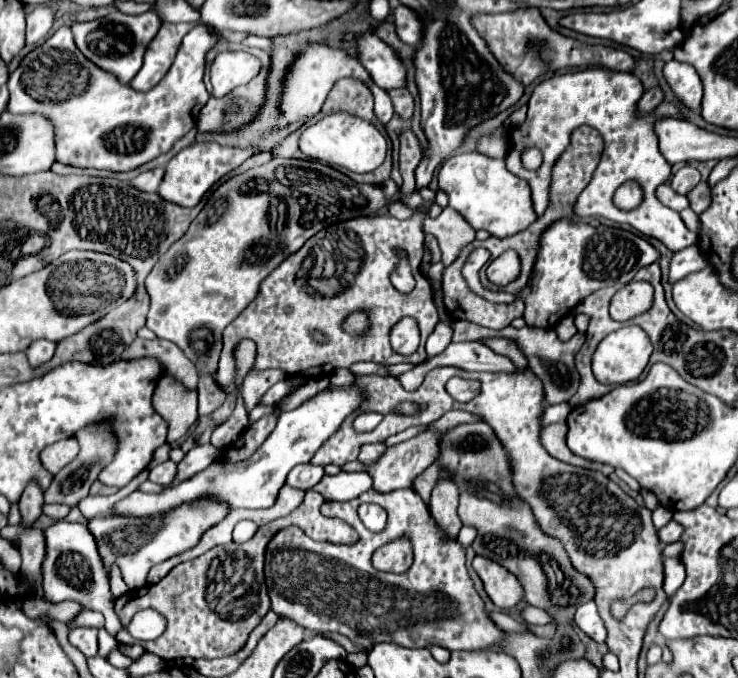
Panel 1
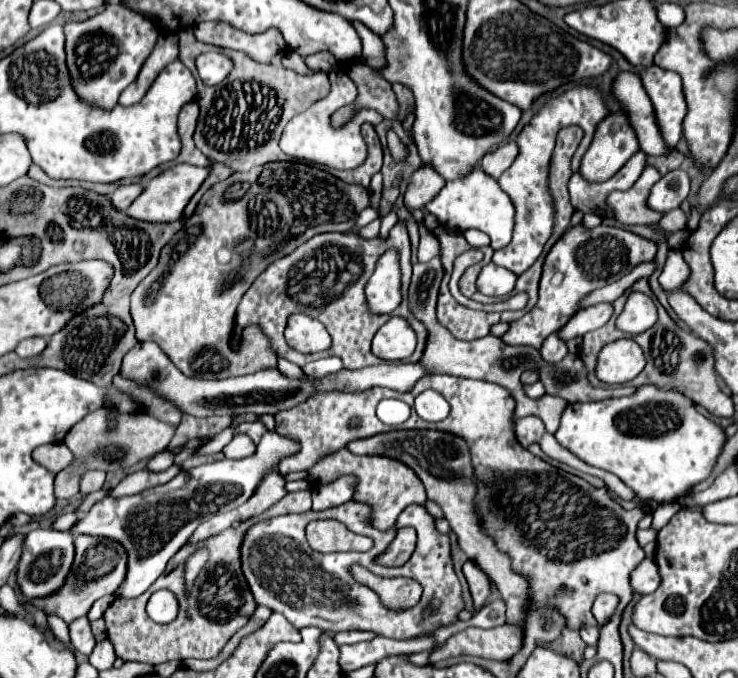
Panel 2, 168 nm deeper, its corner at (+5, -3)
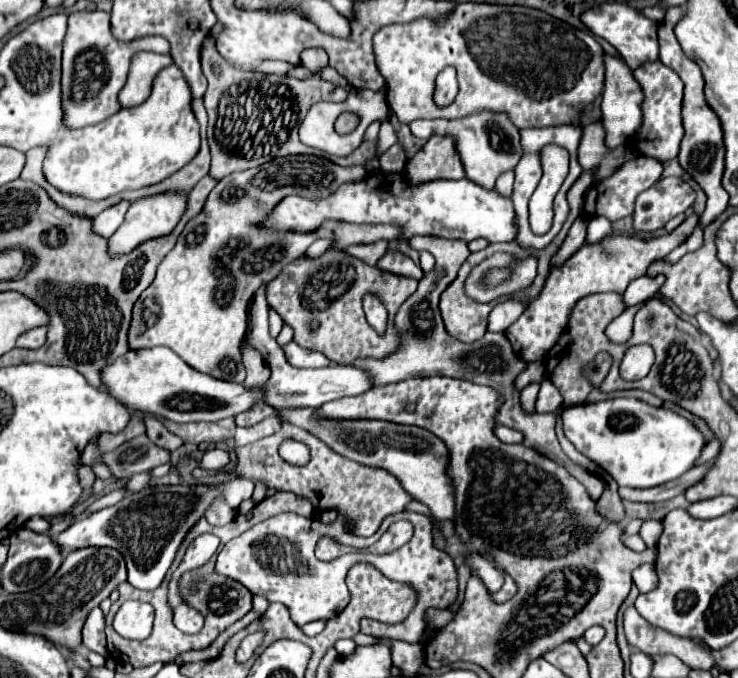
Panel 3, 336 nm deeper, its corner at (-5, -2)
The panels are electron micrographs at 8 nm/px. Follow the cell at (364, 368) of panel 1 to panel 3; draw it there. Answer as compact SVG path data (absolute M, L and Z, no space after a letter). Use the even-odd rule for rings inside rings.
M294 341L284 347L284 353L286 353L286 359L290 361L290 365L294 365L294 367L328 367L328 365L332 365L332 361L328 357L324 357L322 353L302 349L302 347L294 345Z

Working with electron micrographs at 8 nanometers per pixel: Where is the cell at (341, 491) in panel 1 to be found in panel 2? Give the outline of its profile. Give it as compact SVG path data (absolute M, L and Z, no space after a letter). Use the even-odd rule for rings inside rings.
M338 478L336 482L328 486L314 486L312 488L312 510L328 510L334 506L340 506L348 500L352 500L352 484L356 484L354 478Z

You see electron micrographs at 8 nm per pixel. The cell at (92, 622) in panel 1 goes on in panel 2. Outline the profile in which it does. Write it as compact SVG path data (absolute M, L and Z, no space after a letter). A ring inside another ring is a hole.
M112 594L112 596L102 596L92 608L90 608L90 612L88 612L88 618L90 620L98 620L98 618L102 618L102 614L104 614L104 610L112 604L112 600L114 600L116 596Z

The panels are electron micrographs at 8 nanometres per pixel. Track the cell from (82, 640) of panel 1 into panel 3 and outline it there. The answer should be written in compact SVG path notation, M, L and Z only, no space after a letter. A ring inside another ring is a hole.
M94 607L84 623L82 629L82 645L88 647L90 651L96 651L104 657L108 657L106 651L106 635L104 635L104 615L100 611L100 607Z

